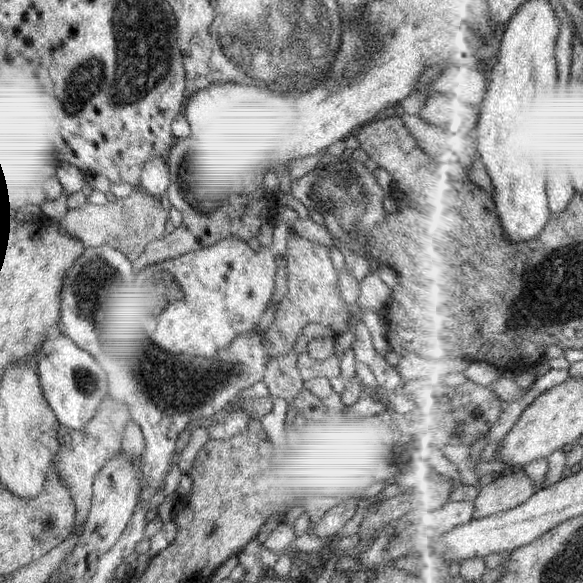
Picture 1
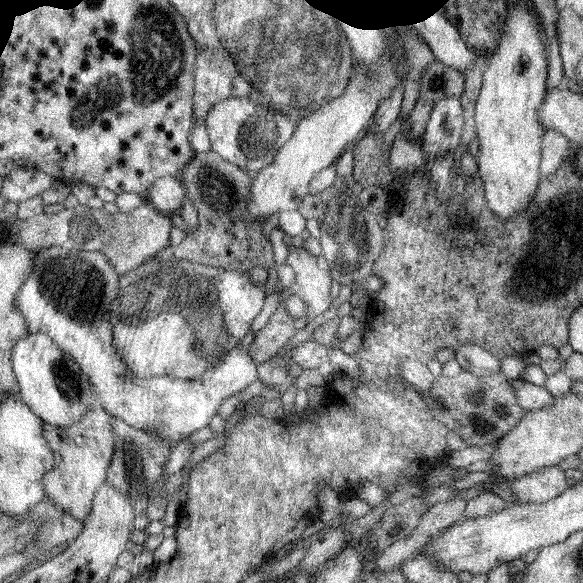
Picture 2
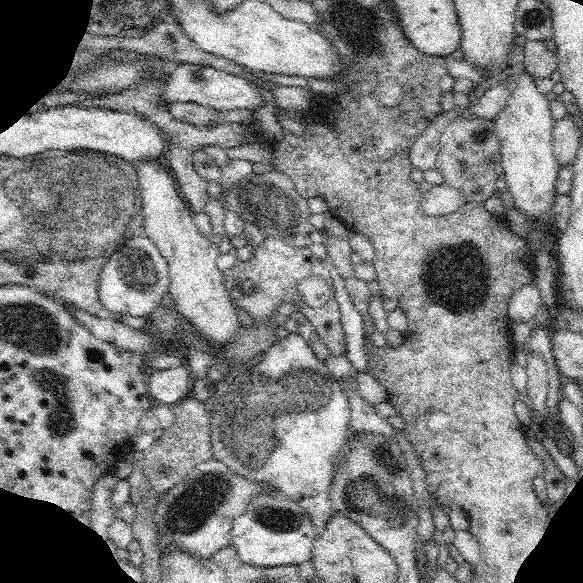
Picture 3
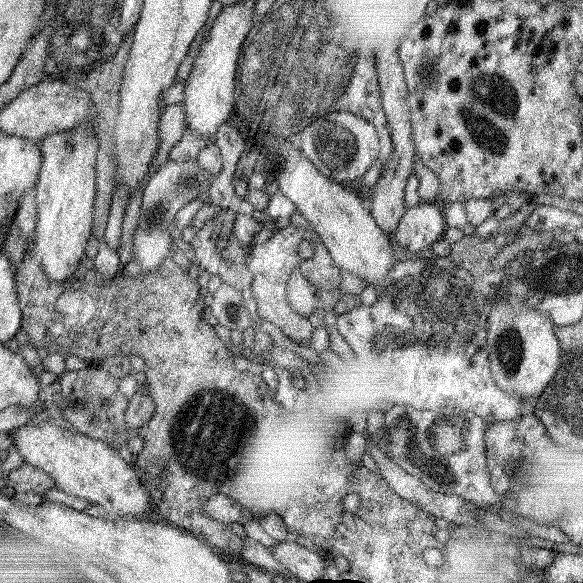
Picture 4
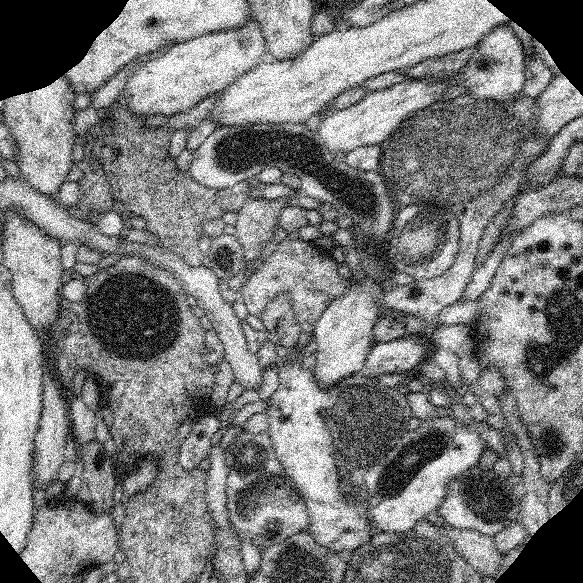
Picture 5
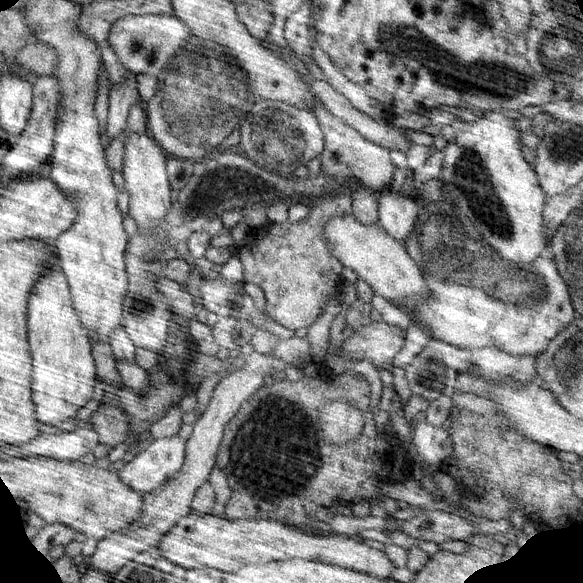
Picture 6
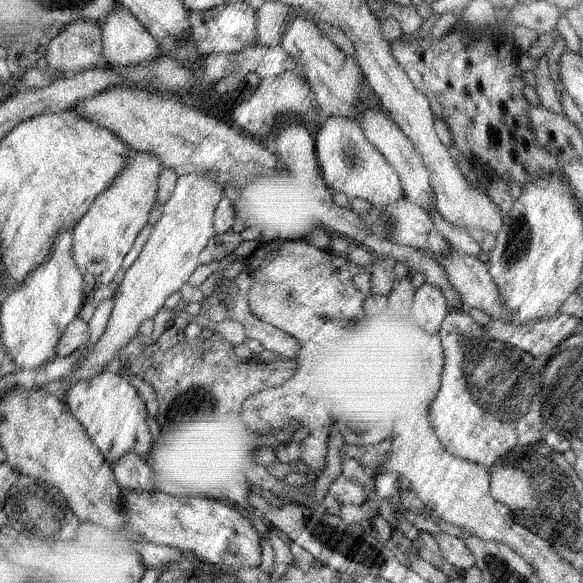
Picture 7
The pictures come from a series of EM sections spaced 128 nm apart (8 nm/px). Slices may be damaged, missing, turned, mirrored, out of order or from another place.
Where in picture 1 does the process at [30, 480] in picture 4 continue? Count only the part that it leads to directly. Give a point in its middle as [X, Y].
[507, 492]

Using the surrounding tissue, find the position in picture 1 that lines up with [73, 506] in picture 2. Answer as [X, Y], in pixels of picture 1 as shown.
[71, 506]

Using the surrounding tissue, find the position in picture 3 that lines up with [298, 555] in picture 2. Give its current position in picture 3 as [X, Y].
[531, 386]

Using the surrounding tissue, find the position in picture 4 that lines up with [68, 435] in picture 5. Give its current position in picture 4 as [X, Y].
[266, 564]

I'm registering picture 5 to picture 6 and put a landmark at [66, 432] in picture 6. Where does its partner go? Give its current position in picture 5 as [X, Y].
[94, 106]

